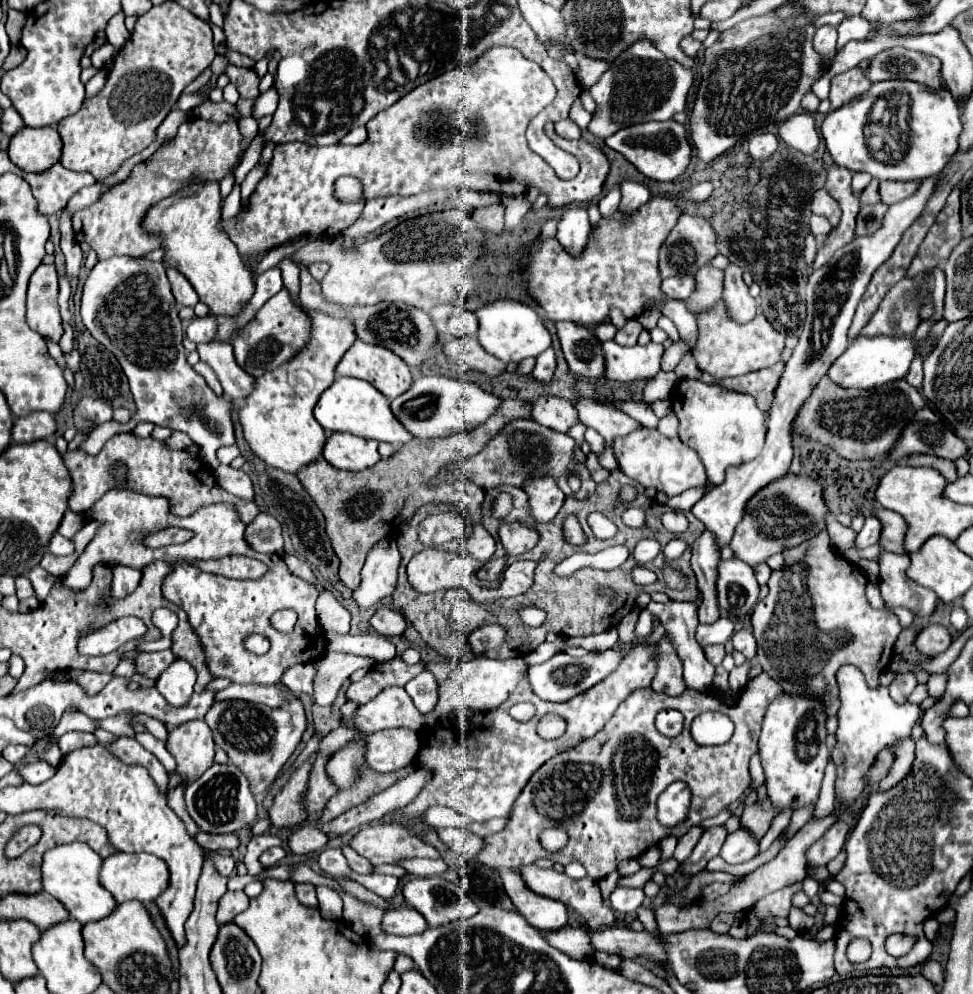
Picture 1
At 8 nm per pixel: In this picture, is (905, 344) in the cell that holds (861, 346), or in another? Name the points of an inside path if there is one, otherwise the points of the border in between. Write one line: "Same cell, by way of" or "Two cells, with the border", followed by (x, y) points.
Same cell, by way of (883, 350)

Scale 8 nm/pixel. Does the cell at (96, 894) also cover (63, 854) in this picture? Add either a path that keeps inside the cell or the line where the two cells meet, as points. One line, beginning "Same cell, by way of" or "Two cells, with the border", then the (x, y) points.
Same cell, by way of (79, 875)

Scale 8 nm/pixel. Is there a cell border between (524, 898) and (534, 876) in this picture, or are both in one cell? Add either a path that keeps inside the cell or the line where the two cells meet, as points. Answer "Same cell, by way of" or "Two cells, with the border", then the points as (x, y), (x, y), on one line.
Two cells, with the border (517, 869), (519, 874), (522, 874), (523, 882), (526, 882), (526, 885), (535, 894), (562, 902), (571, 911)

